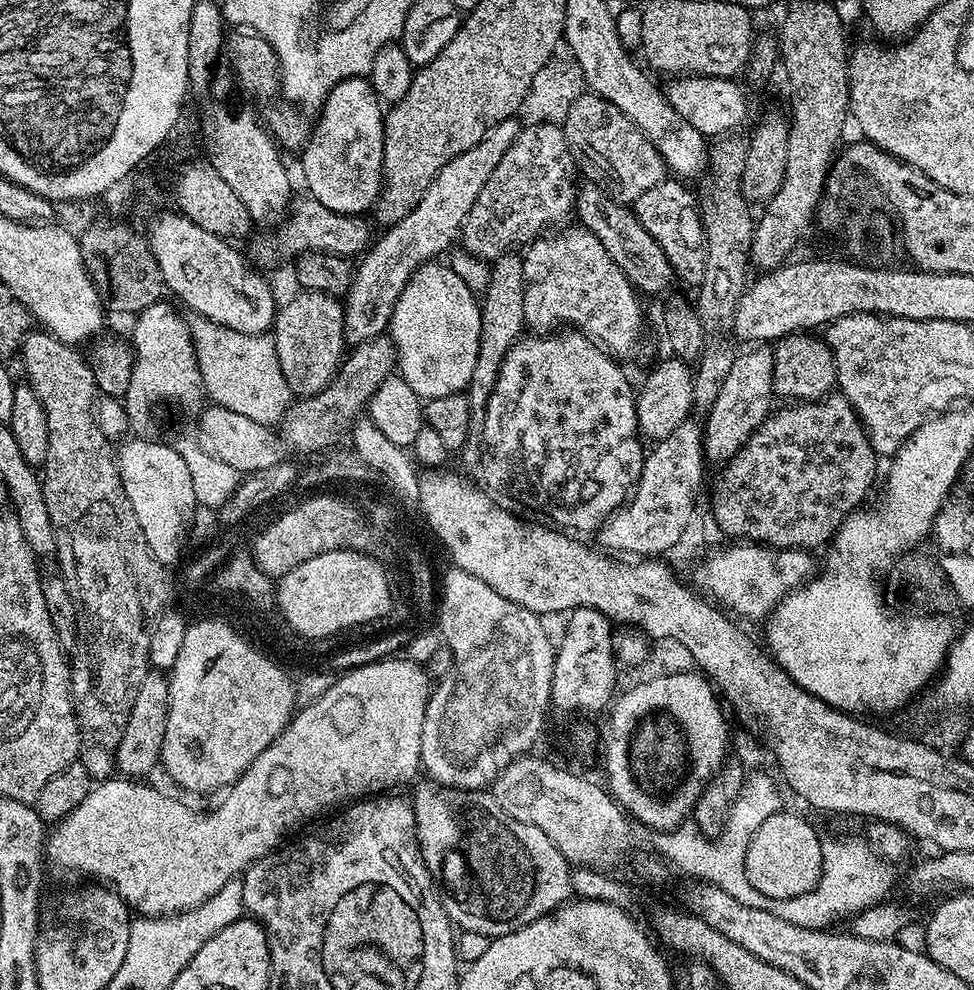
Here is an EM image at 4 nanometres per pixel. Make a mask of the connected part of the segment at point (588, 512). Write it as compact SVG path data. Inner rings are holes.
M568 330L565 336L560 334L524 334L516 341L516 345L506 354L502 362L502 370L498 370L498 382L494 382L494 394L490 394L490 402L486 402L486 418L484 419L484 435L478 471L484 475L487 487L493 493L509 492L517 496L524 504L537 508L549 516L553 525L564 530L575 530L577 533L599 530L612 513L617 512L620 505L628 499L635 489L636 481L640 479L644 469L646 448L643 448L638 414L636 413L637 393L634 384L628 381L628 376L619 368L617 361L591 336L585 336L579 330Z

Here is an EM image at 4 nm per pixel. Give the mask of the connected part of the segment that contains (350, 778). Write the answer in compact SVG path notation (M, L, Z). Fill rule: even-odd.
M396 659L376 660L337 675L330 690L316 700L308 700L280 737L250 762L236 783L223 793L224 801L213 812L195 812L182 801L144 784L148 782L109 778L97 783L90 795L82 798L82 806L59 821L53 832L51 829L46 840L47 863L64 872L93 876L93 881L103 882L140 916L167 918L196 908L226 882L239 877L255 860L281 847L299 824L323 812L331 813L335 804L344 806L399 789L399 784L414 779L416 771L421 771L422 722L430 695L430 677L414 660Z

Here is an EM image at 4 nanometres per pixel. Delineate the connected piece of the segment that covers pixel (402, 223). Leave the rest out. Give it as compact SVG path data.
M513 118L504 120L494 126L470 150L458 154L430 182L426 194L422 194L422 202L406 214L396 224L387 229L384 237L377 239L359 257L354 268L352 284L348 287L348 295L343 297L344 306L344 339L355 346L375 336L385 335L387 326L392 321L392 311L398 302L398 294L406 290L406 282L419 270L421 264L437 259L439 252L444 252L452 243L457 243L464 227L464 220L474 206L474 198L486 186L490 174L494 174L494 166L502 162L502 154L510 150L510 146L518 138L522 127L521 121Z

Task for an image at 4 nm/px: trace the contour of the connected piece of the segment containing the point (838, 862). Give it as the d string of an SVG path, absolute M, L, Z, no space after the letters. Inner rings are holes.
M844 836L841 840L828 840L825 839L822 843L822 870L824 871L821 876L818 878L818 882L816 883L816 888L814 890L810 890L806 894L802 894L801 896L795 896L794 898L790 898L789 900L773 900L770 904L770 911L774 914L778 914L778 918L786 918L786 922L794 922L794 926L806 926L807 928L822 928L827 929L829 927L828 924L831 920L844 920L847 921L849 918L856 916L857 913L867 910L867 908L876 904L877 902L883 901L885 899L884 896L888 891L892 888L892 883L895 882L896 876L892 873L893 865L889 863L889 861L885 860L883 856L879 855L875 848L872 847L871 844L868 843L867 839L861 838L860 840L856 836Z

